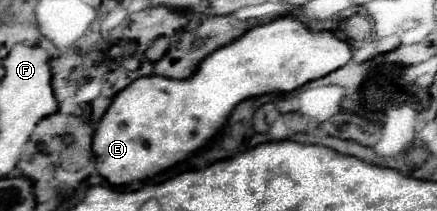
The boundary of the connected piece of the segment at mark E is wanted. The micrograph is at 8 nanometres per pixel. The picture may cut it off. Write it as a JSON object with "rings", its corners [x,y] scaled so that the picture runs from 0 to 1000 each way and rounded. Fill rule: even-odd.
{"rings":[[[648,76],[492,237],[428,379],[314,370],[259,464],[217,616],[217,806],[259,882],[346,844],[465,701],[506,626],[547,483],[634,436],[629,417],[675,427],[780,322],[803,265],[803,218],[771,190],[757,152],[712,152],[684,95]]]}

